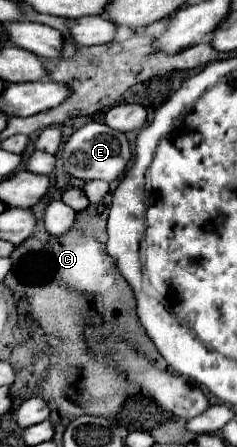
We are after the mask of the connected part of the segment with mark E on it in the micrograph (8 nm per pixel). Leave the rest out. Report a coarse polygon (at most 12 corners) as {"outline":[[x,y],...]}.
{"outline":[[90,121],[62,147],[64,169],[116,181],[130,161],[124,133]]}

